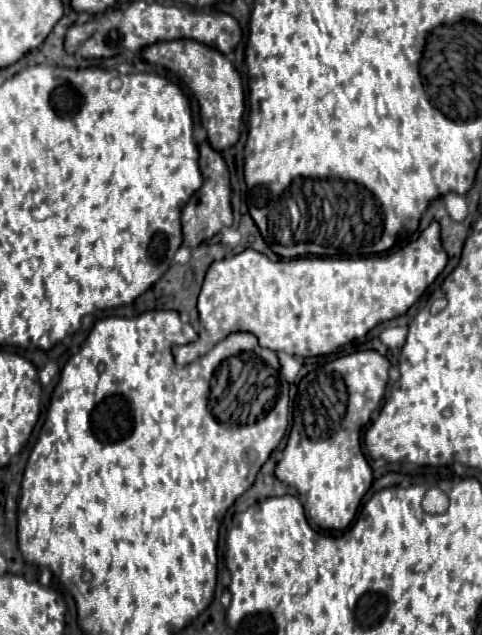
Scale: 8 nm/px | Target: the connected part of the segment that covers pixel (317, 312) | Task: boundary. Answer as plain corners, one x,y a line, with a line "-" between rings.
436,221
416,241
390,253
364,259
310,256
270,261
264,253
246,249
230,259
214,261
198,297
200,337
194,343
172,349
176,363
192,363
236,331
254,333
262,347
276,353
284,351
298,357
334,353
334,349
364,337
378,323
404,315
448,263

